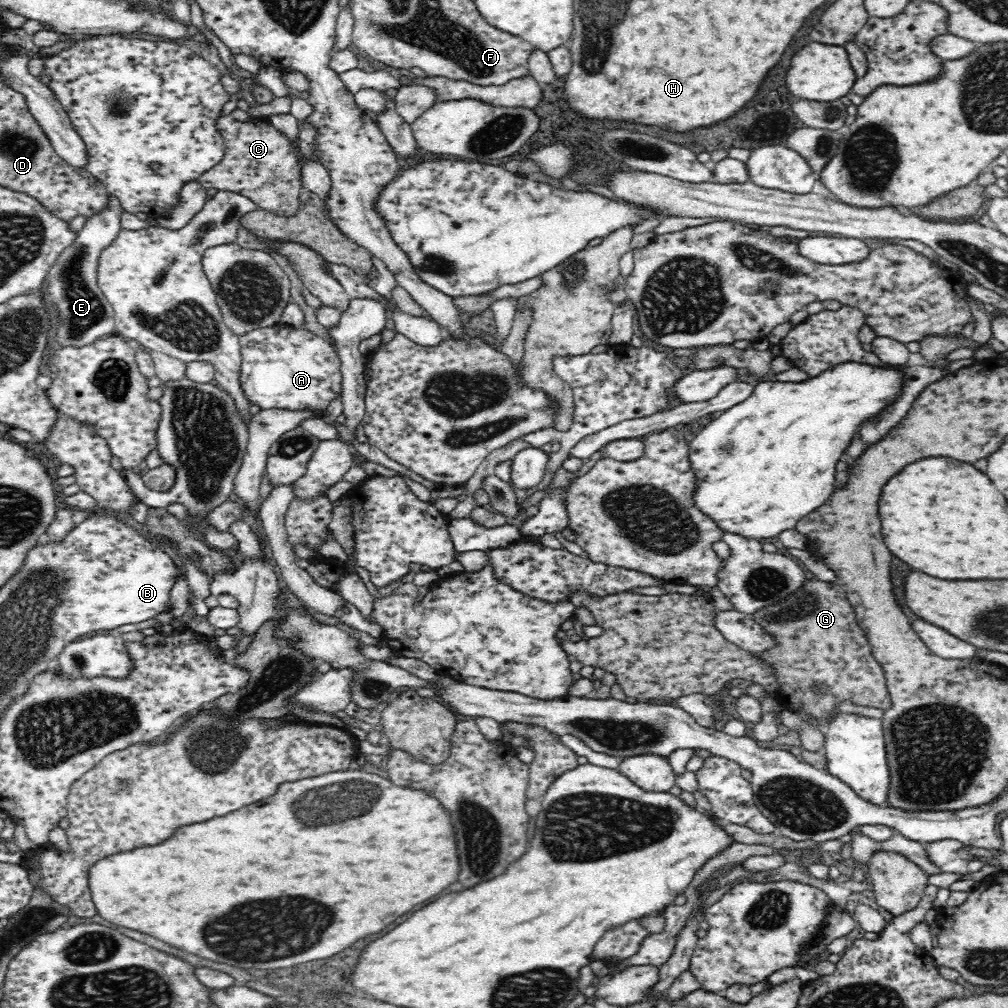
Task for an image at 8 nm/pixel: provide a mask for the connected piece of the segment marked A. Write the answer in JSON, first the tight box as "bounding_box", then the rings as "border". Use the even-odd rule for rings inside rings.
{"bounding_box":[239,324,341,416],"border":[[[280,324],[249,331],[240,336],[241,375],[239,383],[246,398],[260,409],[311,411],[320,416],[341,395],[341,362],[334,345],[302,328]]]}

